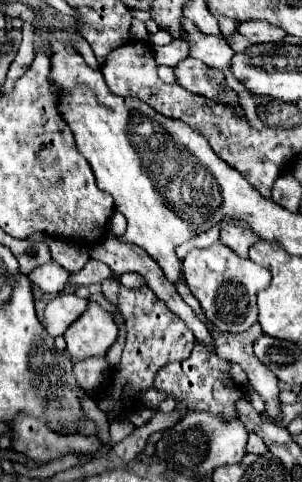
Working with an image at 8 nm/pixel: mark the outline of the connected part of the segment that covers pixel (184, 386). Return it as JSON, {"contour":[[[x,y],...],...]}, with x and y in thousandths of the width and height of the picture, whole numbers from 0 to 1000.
{"contour":[[[646,718],[632,743],[540,759],[513,784],[513,805],[586,826],[586,846],[613,851],[685,851],[699,859],[738,859],[738,867],[778,863],[778,817],[805,817],[798,805],[738,801],[738,768],[758,772],[758,751],[732,747],[719,734],[679,726],[679,718]]]}

